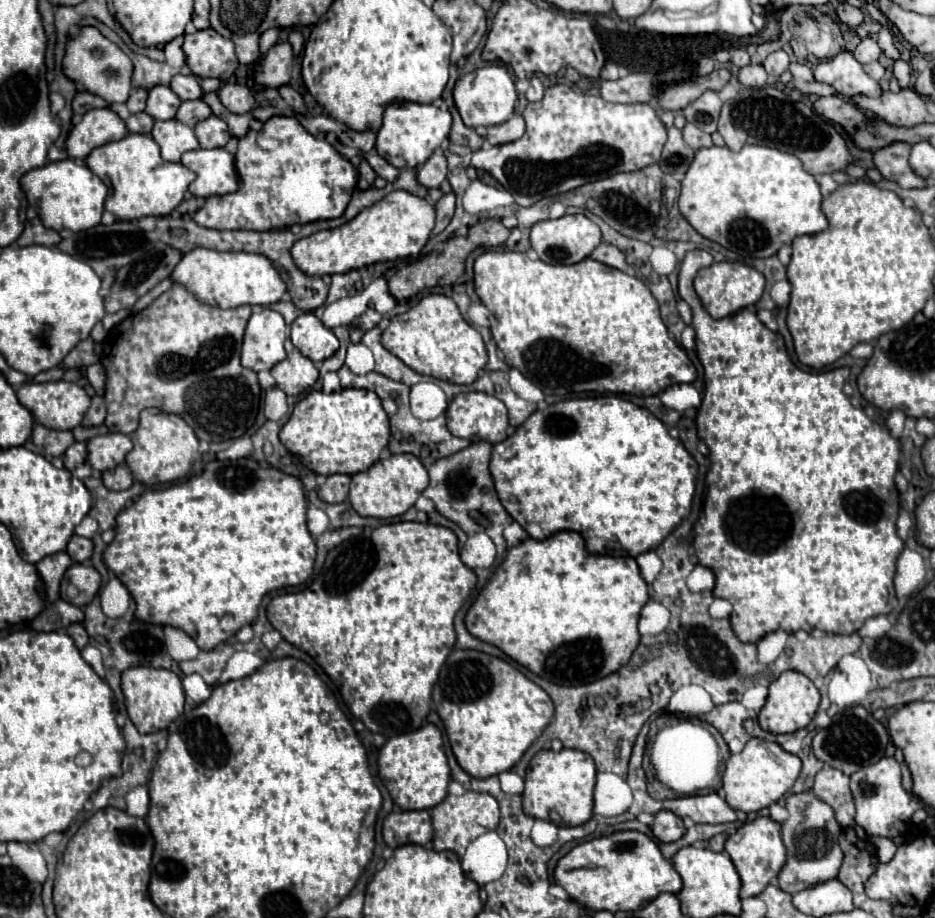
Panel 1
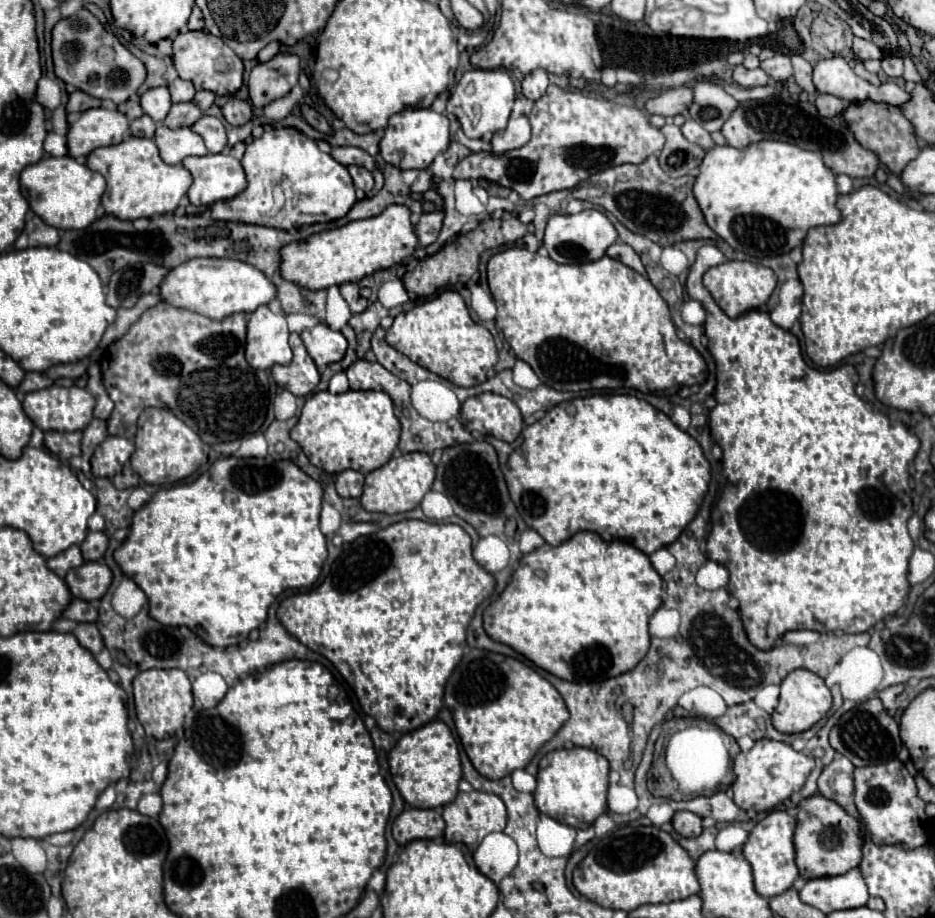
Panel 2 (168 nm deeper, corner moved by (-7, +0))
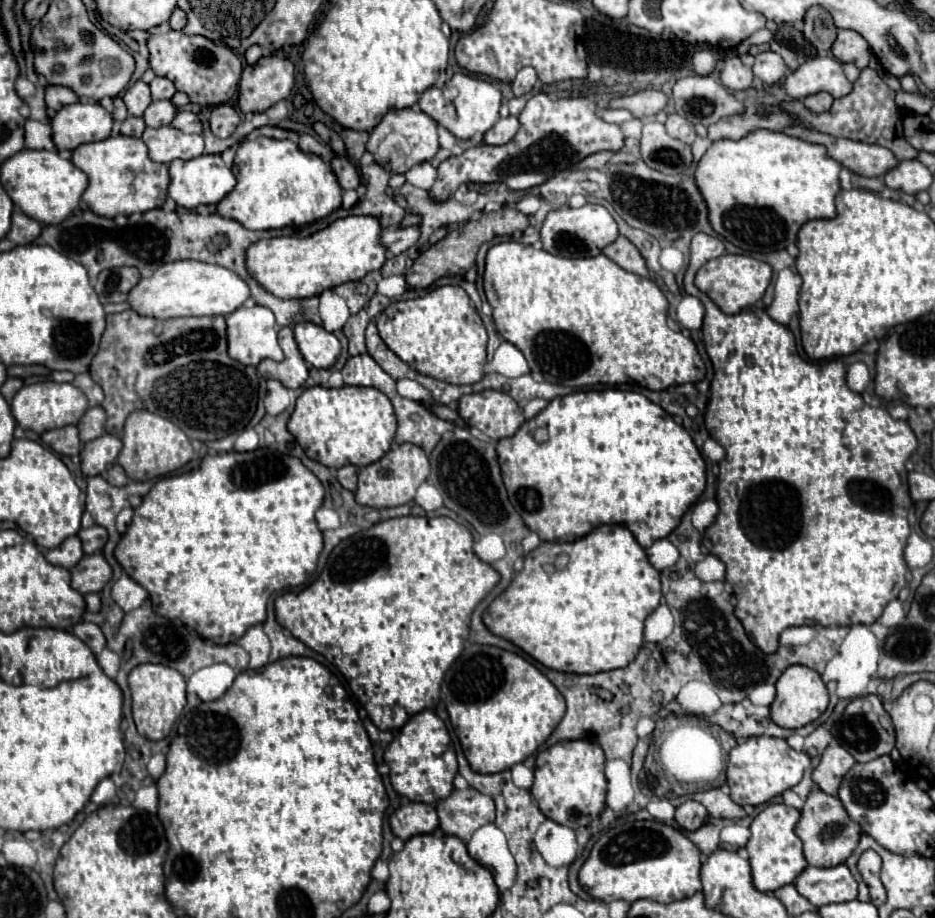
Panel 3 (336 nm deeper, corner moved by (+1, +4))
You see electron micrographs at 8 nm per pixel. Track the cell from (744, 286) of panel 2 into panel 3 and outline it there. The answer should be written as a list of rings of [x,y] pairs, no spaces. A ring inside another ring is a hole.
[[[721,255],[717,259],[711,259],[707,261],[699,271],[697,271],[697,277],[695,277],[695,285],[699,291],[707,293],[709,299],[727,315],[733,315],[733,313],[739,313],[741,309],[745,307],[751,307],[755,305],[767,285],[771,283],[771,267],[759,259],[753,259],[753,257],[747,257],[747,255]]]

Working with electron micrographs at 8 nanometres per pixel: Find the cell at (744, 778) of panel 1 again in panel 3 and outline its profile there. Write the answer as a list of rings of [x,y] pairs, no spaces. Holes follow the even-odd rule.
[[[749,737],[743,745],[737,745],[729,753],[727,765],[727,785],[731,787],[731,799],[737,805],[763,805],[769,799],[781,795],[783,791],[795,787],[805,769],[811,765],[811,759],[803,751],[795,751],[787,745],[785,739],[777,737]]]

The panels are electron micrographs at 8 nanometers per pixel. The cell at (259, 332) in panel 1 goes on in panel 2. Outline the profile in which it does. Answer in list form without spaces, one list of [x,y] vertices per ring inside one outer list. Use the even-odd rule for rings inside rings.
[[[267,305],[251,313],[247,323],[245,359],[253,369],[271,369],[273,365],[291,363],[291,347],[287,343],[289,329],[285,315],[275,315]]]

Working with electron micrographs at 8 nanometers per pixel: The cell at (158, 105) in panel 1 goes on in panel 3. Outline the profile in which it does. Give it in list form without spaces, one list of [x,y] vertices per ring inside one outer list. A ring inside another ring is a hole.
[[[137,81],[133,85],[129,85],[129,89],[123,95],[123,101],[127,105],[129,115],[141,117],[145,113],[145,109],[151,105],[151,89],[145,81]]]

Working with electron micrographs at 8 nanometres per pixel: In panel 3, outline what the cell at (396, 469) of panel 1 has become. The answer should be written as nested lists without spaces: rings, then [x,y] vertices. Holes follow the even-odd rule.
[[[403,443],[397,449],[391,449],[387,455],[383,455],[379,461],[363,467],[359,471],[359,485],[355,491],[355,501],[365,507],[399,507],[409,501],[413,501],[417,487],[427,479],[429,475],[429,459],[425,451],[417,445]]]

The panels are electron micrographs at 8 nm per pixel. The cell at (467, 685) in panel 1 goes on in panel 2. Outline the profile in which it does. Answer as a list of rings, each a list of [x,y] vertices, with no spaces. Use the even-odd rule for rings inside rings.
[[[469,649],[463,655],[461,663],[455,667],[445,685],[445,703],[453,713],[453,721],[465,753],[469,755],[475,769],[487,779],[501,779],[511,775],[515,769],[527,767],[541,745],[547,743],[569,719],[569,711],[561,693],[545,677],[513,657],[483,649]]]

